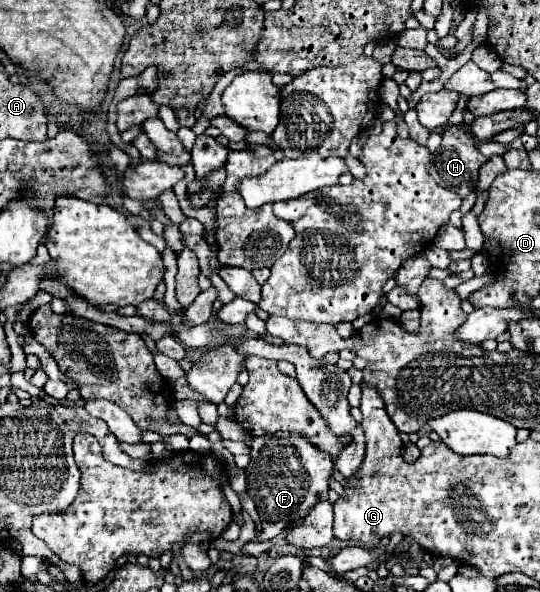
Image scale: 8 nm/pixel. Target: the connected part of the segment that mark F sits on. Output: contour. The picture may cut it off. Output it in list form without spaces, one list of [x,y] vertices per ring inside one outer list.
[[[263,435],[253,437],[251,441],[251,463],[245,469],[247,473],[247,493],[257,505],[265,535],[275,537],[285,529],[289,521],[305,515],[321,499],[327,499],[329,483],[327,479],[333,473],[333,459],[329,453],[321,451],[309,443],[303,435]]]

